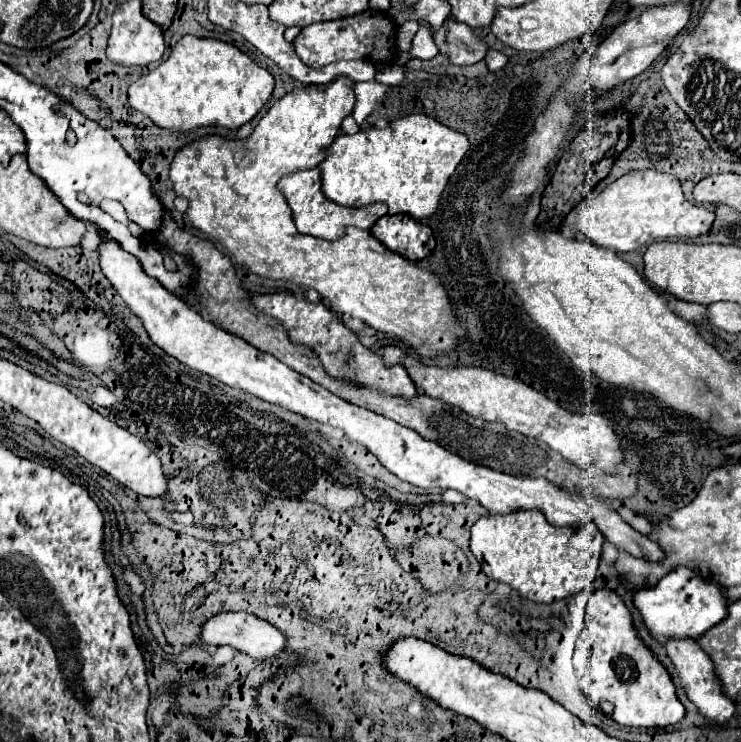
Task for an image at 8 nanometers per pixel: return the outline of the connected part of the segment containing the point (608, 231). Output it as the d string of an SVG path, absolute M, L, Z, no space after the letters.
M630 170L608 184L576 214L576 226L592 244L616 252L630 252L658 238L696 238L710 230L714 212L694 206L682 194L676 176L658 170Z

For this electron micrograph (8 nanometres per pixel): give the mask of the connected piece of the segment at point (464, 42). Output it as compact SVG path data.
M418 18L420 26L426 26L432 32L432 38L440 50L442 56L448 56L448 60L452 64L476 64L484 58L488 44L476 36L466 24L454 22L450 18L446 18L442 22L442 26L438 28L438 34L434 30L434 26L426 20L426 18Z

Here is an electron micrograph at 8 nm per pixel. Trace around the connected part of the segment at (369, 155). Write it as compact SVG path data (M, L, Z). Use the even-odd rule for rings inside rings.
M426 114L402 116L386 128L360 128L352 136L338 134L334 142L324 148L326 158L318 166L322 192L340 206L384 202L388 214L426 218L436 212L438 200L468 148L470 142L464 134L446 128Z

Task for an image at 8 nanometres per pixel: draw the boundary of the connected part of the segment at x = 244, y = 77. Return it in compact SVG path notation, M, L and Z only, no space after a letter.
M186 34L178 40L166 62L146 76L140 76L128 88L128 102L160 128L240 128L266 106L272 92L272 74L252 62L240 48L216 38L198 38Z

